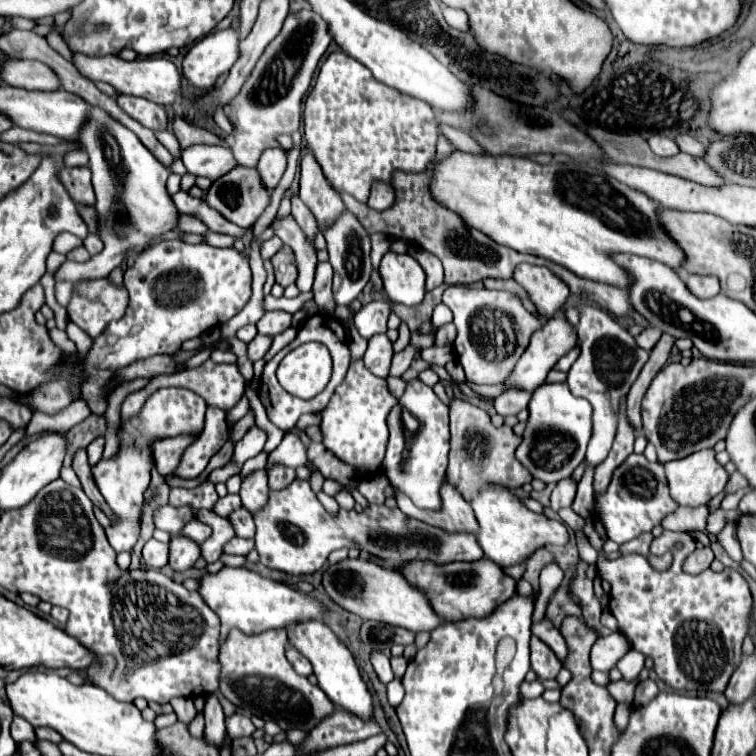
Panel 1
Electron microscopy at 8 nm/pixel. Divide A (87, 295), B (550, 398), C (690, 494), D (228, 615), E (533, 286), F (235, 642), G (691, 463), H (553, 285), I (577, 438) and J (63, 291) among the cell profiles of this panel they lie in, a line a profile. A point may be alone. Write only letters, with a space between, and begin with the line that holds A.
A
B I
C G
D
E H
F
J

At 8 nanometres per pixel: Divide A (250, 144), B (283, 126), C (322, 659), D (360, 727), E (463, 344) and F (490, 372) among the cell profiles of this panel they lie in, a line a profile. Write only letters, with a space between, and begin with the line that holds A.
A B
C
D
E F

